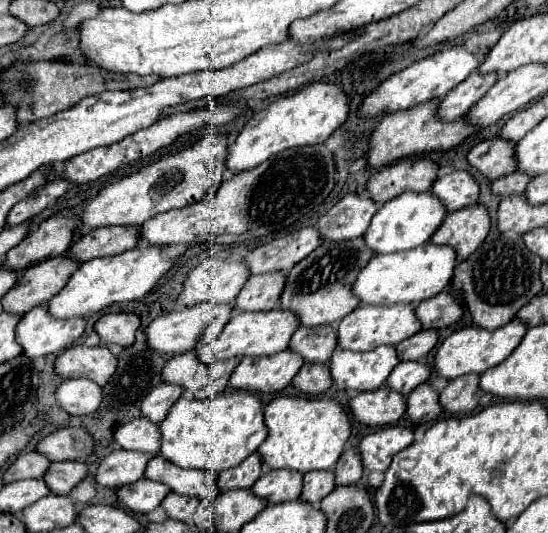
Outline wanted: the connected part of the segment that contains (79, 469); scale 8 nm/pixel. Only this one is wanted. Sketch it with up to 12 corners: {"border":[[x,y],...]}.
{"border":[[53,462],[43,478],[53,494],[69,494],[89,468]]}

